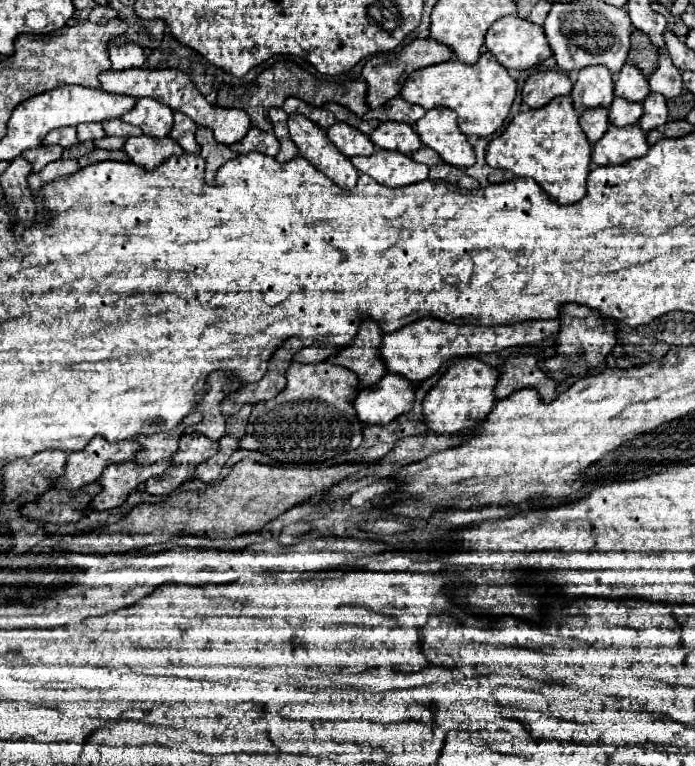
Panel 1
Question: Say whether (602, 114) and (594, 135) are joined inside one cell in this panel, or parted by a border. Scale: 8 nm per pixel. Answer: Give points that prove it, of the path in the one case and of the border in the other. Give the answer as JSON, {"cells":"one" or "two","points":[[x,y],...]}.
{"cells":"one","points":[[598,129]]}

